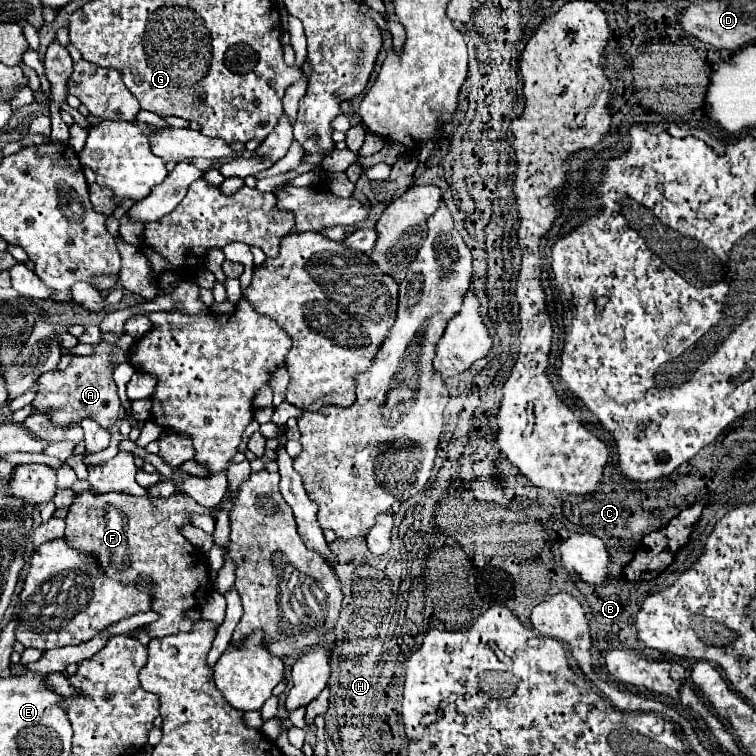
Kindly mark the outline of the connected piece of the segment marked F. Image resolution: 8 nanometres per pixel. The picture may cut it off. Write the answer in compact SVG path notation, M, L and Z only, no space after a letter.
M242 461L242 463L234 463L228 469L228 489L226 495L222 497L222 501L216 507L202 507L200 503L196 503L190 495L186 493L174 493L168 499L150 499L150 497L134 497L128 493L108 493L108 495L100 495L100 497L90 497L90 491L80 493L80 497L74 501L74 505L70 507L70 513L66 517L66 533L64 539L68 541L68 545L72 545L72 549L82 551L90 557L96 557L96 561L100 563L100 569L104 571L104 575L124 583L124 585L140 585L140 577L148 575L152 579L150 583L150 595L152 595L152 611L158 613L158 621L152 621L150 625L144 625L136 631L136 639L142 645L148 645L150 639L154 637L166 637L166 635L174 635L180 631L192 631L194 621L190 617L186 617L188 611L198 609L202 605L202 601L206 599L206 595L212 591L212 579L208 573L208 563L206 563L206 555L204 551L196 549L182 533L180 529L184 525L192 523L192 517L196 513L200 515L210 515L212 519L218 517L220 511L230 513L232 505L236 501L236 493L240 483L244 483L244 479L250 477L250 461Z

